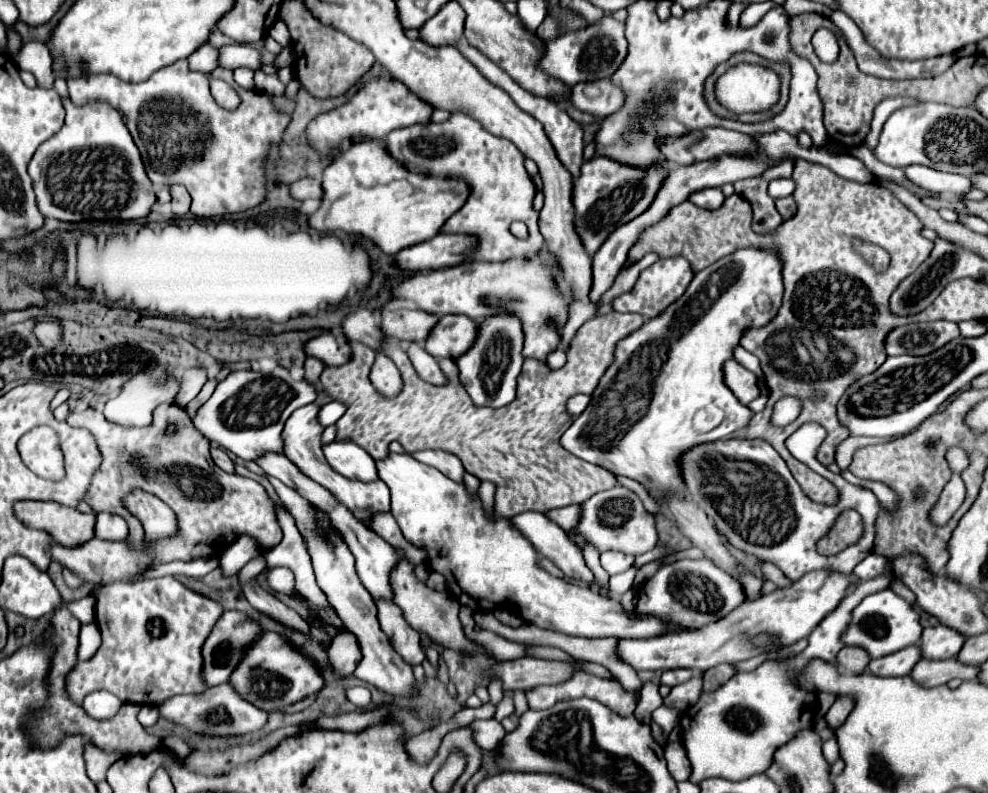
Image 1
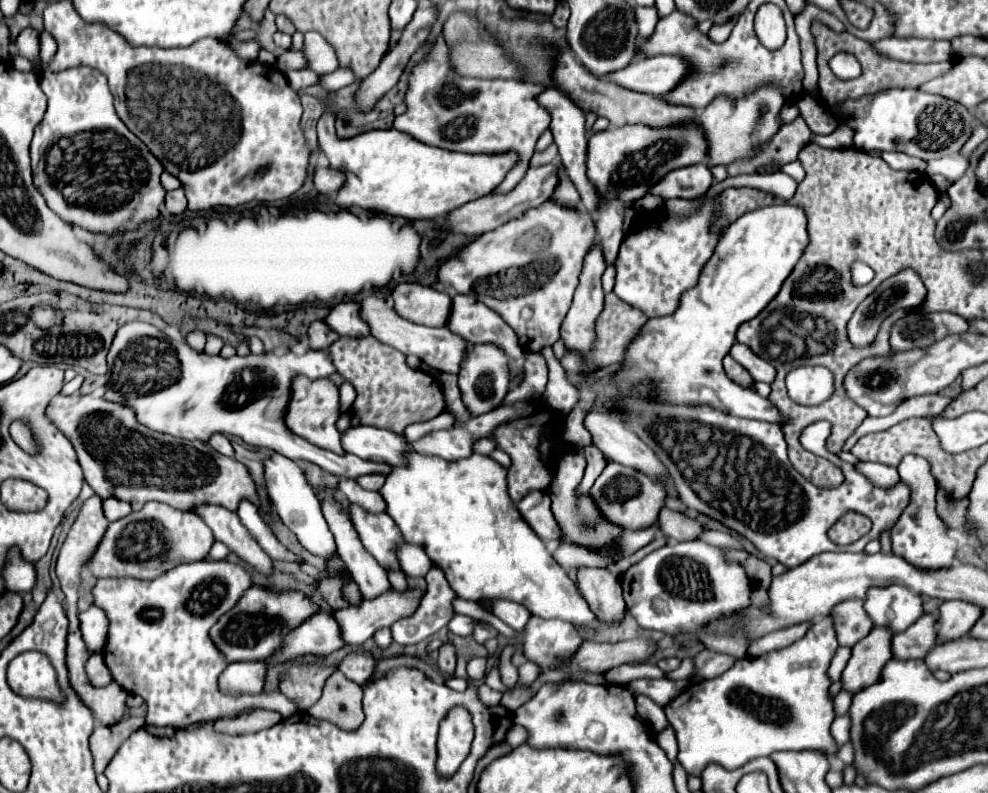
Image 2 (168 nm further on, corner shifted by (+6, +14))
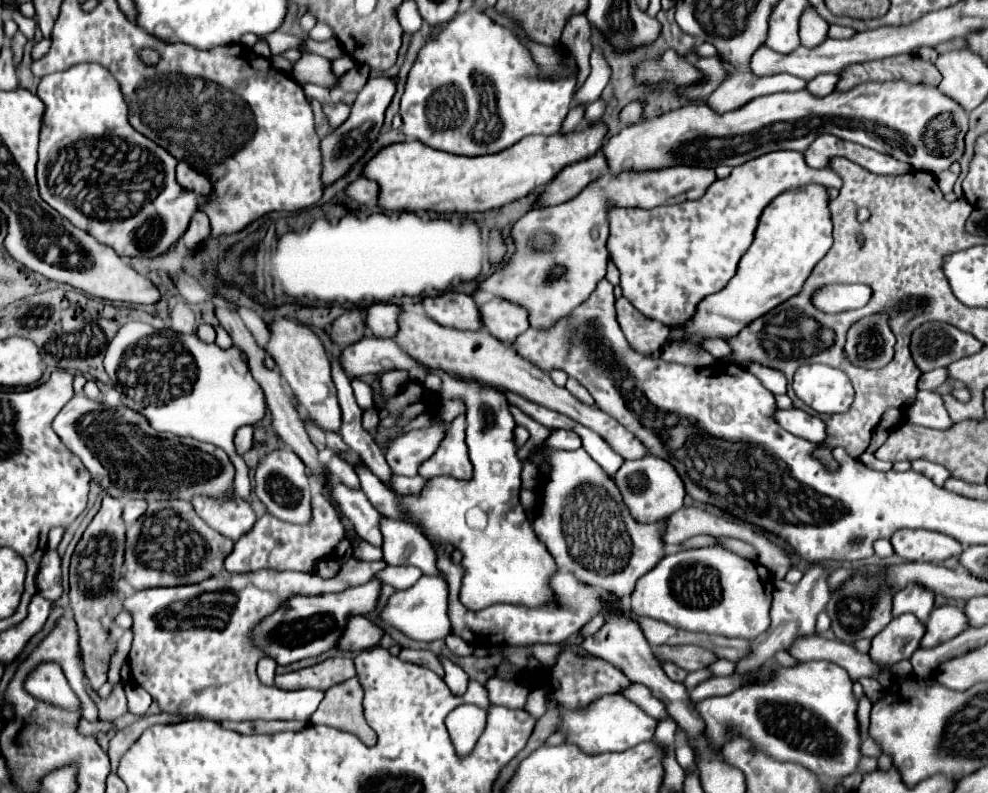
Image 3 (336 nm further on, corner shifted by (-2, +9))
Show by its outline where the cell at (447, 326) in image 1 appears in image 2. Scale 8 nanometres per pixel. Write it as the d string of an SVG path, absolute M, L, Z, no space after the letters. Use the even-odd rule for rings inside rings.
M455 295L455 297L453 297L451 313L449 313L449 319L447 319L447 329L449 329L451 333L457 333L461 339L465 339L465 341L471 343L471 345L475 345L475 343L495 343L495 345L499 345L501 349L505 349L505 353L507 353L511 359L515 359L519 365L523 365L523 361L525 361L523 349L517 345L517 337L515 337L513 329L509 329L509 325L505 325L505 321L503 321L503 327L501 327L501 317L497 317L497 313L493 313L493 309L481 305L481 301L477 301L475 297L465 297L465 295Z

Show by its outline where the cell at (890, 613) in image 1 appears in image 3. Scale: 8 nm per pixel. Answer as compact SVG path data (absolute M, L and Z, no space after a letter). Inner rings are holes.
M911 582L895 594L895 598L893 598L893 616L901 616L905 612L911 612L921 622L927 622L927 618L933 610L933 604L935 604L933 590Z

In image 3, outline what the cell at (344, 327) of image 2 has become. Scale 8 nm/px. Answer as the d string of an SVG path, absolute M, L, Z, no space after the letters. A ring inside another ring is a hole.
M379 302L373 304L365 310L365 320L367 320L367 332L375 338L393 338L399 330L399 314L401 314L401 306L397 304L389 304L389 302Z

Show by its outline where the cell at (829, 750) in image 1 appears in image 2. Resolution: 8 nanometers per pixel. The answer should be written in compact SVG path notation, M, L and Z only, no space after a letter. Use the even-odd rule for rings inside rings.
M843 715L843 717L837 717L833 723L831 723L831 735L835 739L835 743L841 747L849 741L849 715Z

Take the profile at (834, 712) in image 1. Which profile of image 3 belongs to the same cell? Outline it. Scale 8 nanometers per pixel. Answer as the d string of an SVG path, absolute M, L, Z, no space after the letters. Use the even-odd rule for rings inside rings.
M901 614L893 618L871 644L871 658L883 666L891 666L899 660L911 658L919 648L919 642L925 634L925 624L913 614Z

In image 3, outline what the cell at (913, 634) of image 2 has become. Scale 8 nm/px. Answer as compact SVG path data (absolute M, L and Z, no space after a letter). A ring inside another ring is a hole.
M939 606L927 620L927 632L921 640L923 648L933 648L945 640L955 638L969 626L965 612L957 606Z

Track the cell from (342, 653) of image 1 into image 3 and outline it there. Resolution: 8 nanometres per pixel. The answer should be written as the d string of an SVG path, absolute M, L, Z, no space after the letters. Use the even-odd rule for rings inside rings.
M421 576L415 586L409 590L397 590L385 610L381 612L383 622L395 626L403 634L407 634L413 640L433 642L439 638L445 638L449 634L449 618L447 618L447 582L443 576Z

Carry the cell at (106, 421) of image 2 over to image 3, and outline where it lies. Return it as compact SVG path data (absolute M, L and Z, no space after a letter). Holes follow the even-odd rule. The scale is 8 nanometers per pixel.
M75 396L57 414L53 430L63 438L63 444L81 458L91 472L93 482L103 486L113 498L141 498L141 500L191 500L197 494L225 498L233 496L235 468L227 454L193 438L179 438L173 434L155 432L147 418L127 408L103 408L87 396Z

